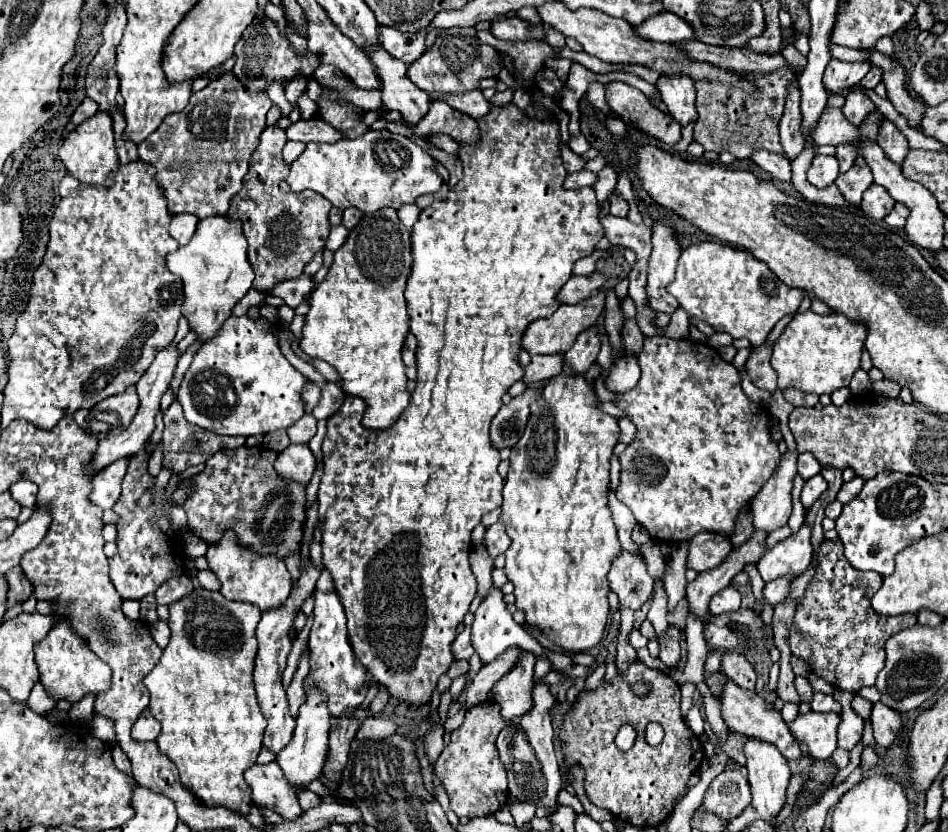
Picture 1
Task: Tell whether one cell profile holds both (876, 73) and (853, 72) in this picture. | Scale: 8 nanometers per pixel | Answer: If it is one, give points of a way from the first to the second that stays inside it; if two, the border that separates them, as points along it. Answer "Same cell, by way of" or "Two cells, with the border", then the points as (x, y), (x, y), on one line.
Two cells, with the border (859, 84), (865, 77), (865, 75), (870, 71), (872, 66)

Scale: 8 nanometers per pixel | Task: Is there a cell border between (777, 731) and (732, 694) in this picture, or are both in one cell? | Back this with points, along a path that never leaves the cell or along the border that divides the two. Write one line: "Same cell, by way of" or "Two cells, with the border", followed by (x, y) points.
Same cell, by way of (744, 700)

